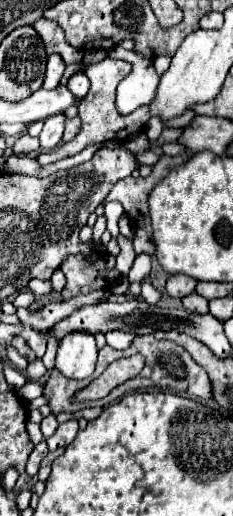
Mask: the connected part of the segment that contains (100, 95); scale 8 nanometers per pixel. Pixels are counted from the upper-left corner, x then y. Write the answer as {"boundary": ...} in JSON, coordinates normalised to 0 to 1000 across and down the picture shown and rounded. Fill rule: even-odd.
{"boundary":[[[451,112],[442,120],[425,124],[399,124],[365,136],[373,151],[391,155],[391,171],[382,171],[382,182],[365,186],[365,202],[348,202],[339,209],[339,229],[356,233],[356,248],[348,256],[305,271],[305,275],[279,275],[270,283],[253,283],[245,291],[219,291],[219,295],[176,295],[150,302],[150,310],[167,318],[219,318],[236,310],[262,310],[262,306],[288,306],[288,302],[322,302],[330,295],[348,295],[356,287],[373,287],[382,279],[416,279],[416,275],[451,275],[451,271],[502,271],[502,275],[528,275],[528,267],[545,267],[562,256],[605,256],[622,252],[622,240],[639,233],[639,213],[622,205],[571,213],[562,221],[528,225],[502,217],[494,209],[494,178],[502,178],[502,163],[571,136],[571,128],[536,116],[485,116],[485,112]]]}

